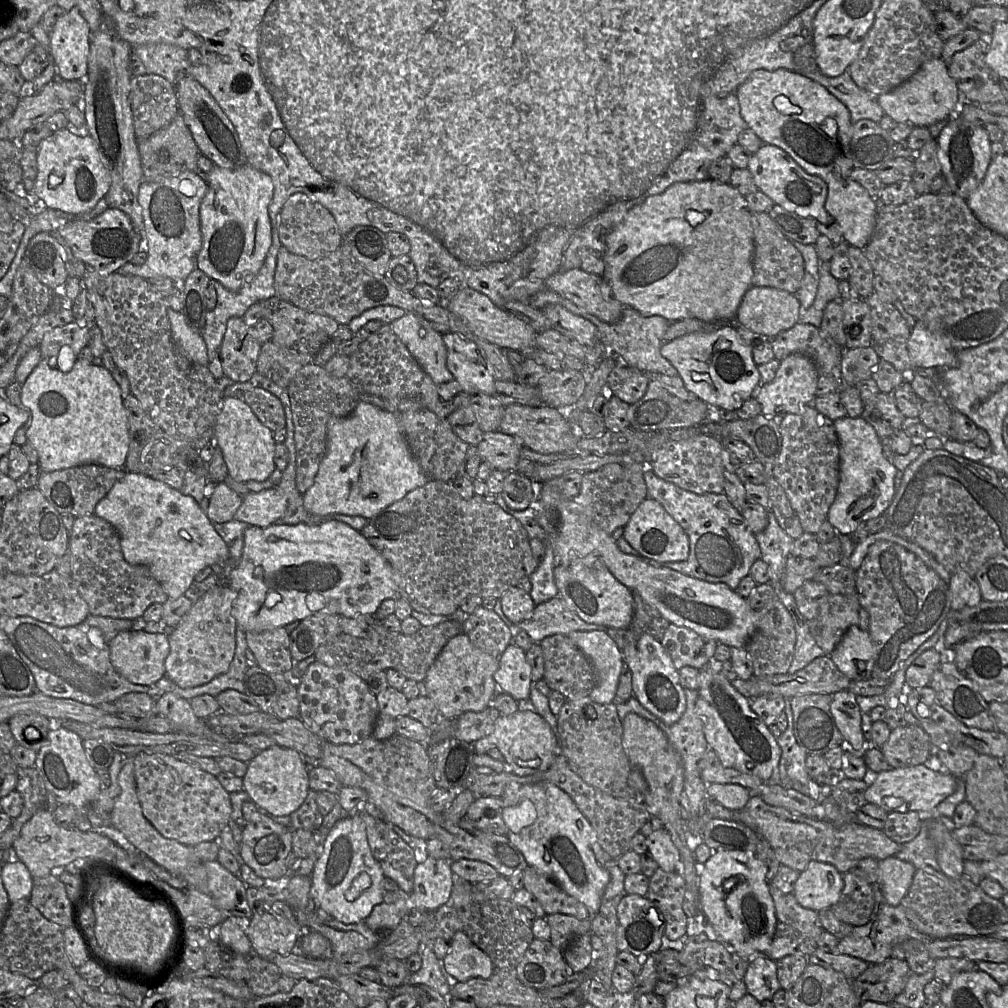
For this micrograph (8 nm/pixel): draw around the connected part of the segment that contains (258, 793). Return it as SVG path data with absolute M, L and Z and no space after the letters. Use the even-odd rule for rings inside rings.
M275 744L257 751L247 766L242 779L243 791L257 807L268 811L268 815L289 816L302 805L309 791L309 775L305 759L297 750Z

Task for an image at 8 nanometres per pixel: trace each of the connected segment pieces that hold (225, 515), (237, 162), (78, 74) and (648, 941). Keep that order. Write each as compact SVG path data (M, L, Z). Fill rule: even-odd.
M219 482L208 489L208 497L209 506L206 515L214 524L234 519L244 496L237 494L224 482Z
M190 75L179 76L174 87L179 113L182 114L200 153L221 168L238 169L246 165L247 158L238 134L209 91Z
M78 7L57 19L49 37L49 57L56 66L56 79L83 81L87 75L91 30Z
M624 895L617 907L617 947L636 957L662 950L665 920L652 901L639 895Z

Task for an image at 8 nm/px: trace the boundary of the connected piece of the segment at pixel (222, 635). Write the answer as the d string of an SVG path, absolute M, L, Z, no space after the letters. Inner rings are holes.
M225 582L213 586L195 602L183 620L169 633L170 651L165 659L165 676L181 688L192 688L210 682L229 670L236 648L237 622L233 616L233 603L237 593Z

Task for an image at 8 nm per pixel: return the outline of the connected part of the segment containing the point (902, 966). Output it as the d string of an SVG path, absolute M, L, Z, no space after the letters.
M891 956L882 963L869 965L860 976L851 980L851 987L860 1004L865 1001L889 1004L904 990L910 973L905 960Z

